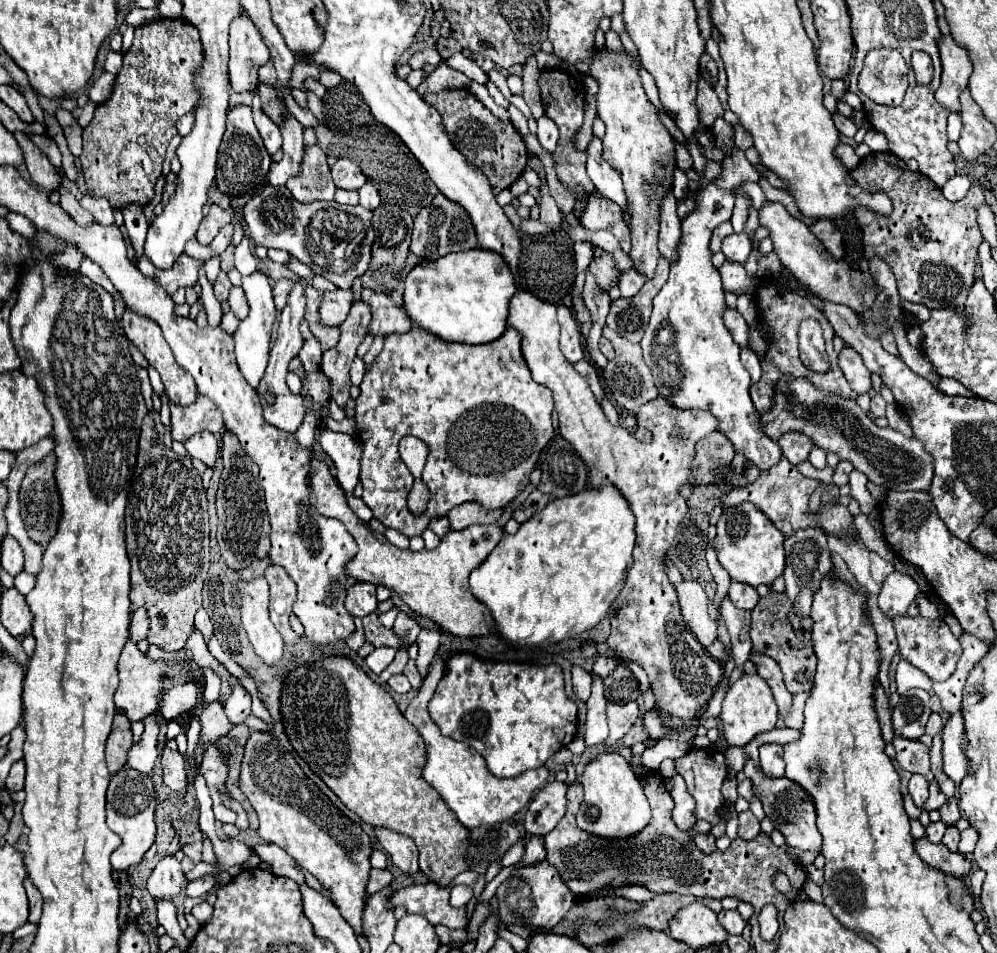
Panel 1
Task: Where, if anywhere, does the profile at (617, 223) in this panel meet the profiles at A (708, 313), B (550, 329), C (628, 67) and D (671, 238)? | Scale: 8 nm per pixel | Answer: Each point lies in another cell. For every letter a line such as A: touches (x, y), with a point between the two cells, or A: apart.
A: apart
B: apart
C: touches (630, 239)
D: apart

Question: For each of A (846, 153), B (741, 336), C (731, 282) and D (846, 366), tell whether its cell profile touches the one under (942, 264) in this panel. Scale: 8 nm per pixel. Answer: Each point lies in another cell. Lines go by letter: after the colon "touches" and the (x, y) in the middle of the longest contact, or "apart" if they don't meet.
A: touches (856, 166)
B: apart
C: apart
D: apart

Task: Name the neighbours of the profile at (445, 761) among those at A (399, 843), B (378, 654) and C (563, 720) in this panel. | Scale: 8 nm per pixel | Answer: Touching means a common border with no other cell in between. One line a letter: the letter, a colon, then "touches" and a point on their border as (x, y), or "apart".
A: apart
B: apart
C: touches (466, 742)

